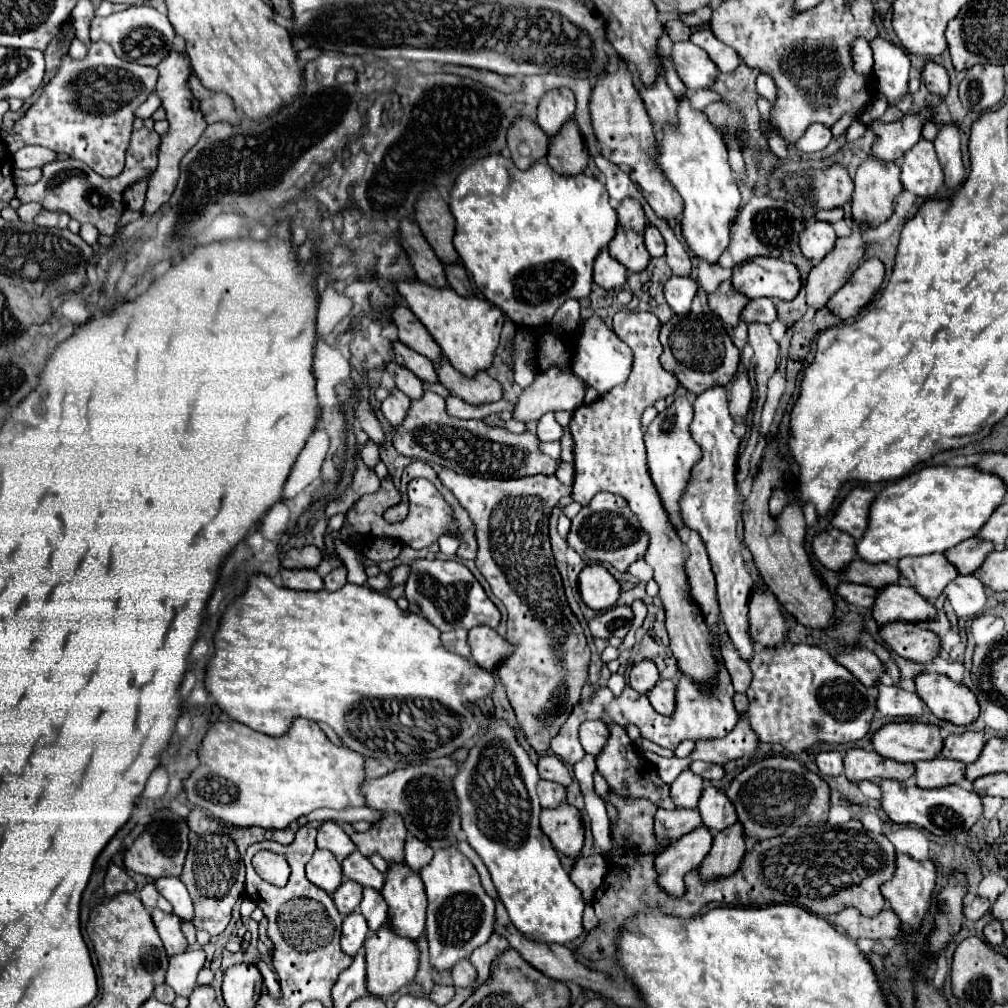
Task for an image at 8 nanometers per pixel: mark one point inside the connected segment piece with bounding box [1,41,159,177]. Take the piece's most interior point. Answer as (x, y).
(87, 111)

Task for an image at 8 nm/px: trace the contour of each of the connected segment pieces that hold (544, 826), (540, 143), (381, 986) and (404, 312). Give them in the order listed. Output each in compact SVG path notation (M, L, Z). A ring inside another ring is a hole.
M563 803L555 809L541 811L541 831L551 839L553 847L569 857L577 857L583 847L585 827L579 811Z
M517 117L507 131L507 147L515 167L527 169L547 153L547 135L531 117Z
M383 925L365 941L363 947L367 951L367 991L371 995L387 997L413 981L419 967L419 955L421 955L417 941L399 937L391 927Z
M395 305L391 311L391 321L399 327L399 341L437 363L441 359L441 349L427 333L423 323L405 305Z

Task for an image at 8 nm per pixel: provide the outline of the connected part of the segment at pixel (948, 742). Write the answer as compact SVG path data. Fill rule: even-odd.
M965 731L961 735L949 735L943 743L941 755L963 761L965 765L971 765L979 759L985 741L987 741L987 735L983 731L979 731L979 733Z

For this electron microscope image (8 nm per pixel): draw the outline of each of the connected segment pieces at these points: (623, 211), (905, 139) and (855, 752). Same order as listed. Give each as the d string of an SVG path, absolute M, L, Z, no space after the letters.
M625 199L617 207L617 217L617 233L607 249L621 265L625 265L631 273L637 273L647 267L651 257L643 245L643 231L647 225L643 207L635 199Z
M925 107L919 113L905 115L899 123L871 121L869 125L879 135L879 139L873 143L871 155L883 161L895 161L897 157L903 157L905 151L911 149L921 139L921 129L927 121L933 119L933 115L935 115L935 109Z
M851 747L845 751L845 775L849 781L873 781L879 783L881 779L895 779L907 781L915 775L913 763L897 763L887 757L881 757L875 751L865 751L861 747Z

